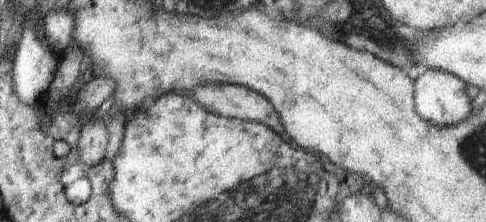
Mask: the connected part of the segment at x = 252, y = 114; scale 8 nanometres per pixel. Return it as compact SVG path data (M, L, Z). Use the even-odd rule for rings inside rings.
M204 85L196 89L194 99L210 113L216 113L222 117L236 117L242 121L264 123L270 129L274 129L286 143L294 145L294 141L286 135L272 103L252 89L238 87L238 85L234 87L232 85L222 85L222 87Z

